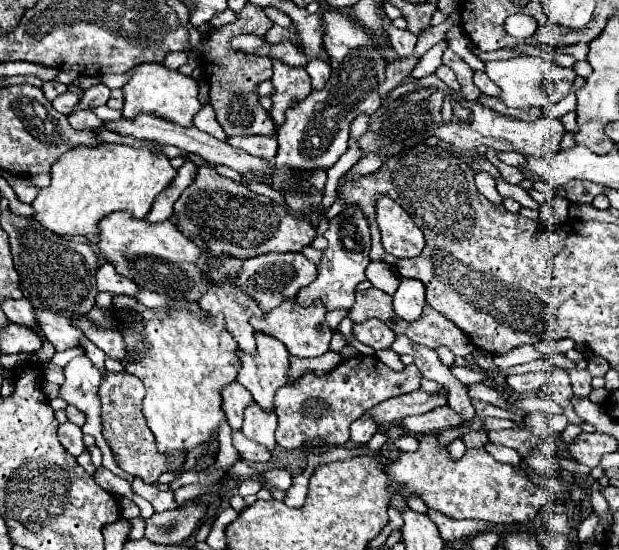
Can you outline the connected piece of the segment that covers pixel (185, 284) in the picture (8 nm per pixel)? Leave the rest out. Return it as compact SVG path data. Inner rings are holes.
M112 212L100 220L100 242L96 244L100 254L104 254L128 280L134 280L146 290L166 294L170 298L182 298L186 302L198 302L208 288L212 288L212 280L208 280L208 272L222 268L220 256L202 254L200 248L182 236L176 228L172 228L170 220L150 224L146 220L134 220L128 212ZM198 260L206 260L206 270L198 266Z

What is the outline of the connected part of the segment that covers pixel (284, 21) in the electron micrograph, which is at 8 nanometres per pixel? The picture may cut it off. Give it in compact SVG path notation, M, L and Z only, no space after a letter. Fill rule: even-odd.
M272 6L264 8L264 12L266 12L266 16L268 16L274 24L280 24L280 26L284 26L284 28L290 28L290 26L292 26L292 20L290 20L284 12L280 12L280 10L272 8Z

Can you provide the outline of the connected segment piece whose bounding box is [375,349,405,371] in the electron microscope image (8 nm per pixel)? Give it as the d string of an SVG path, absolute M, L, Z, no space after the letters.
M384 349L375 352L375 356L382 360L384 364L392 368L393 370L400 371L405 368L405 365L400 360L400 356L396 354L392 349Z

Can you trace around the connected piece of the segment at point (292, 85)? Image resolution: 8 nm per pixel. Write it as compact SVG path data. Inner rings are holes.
M274 62L274 76L272 76L274 92L270 94L272 108L268 110L268 116L272 116L274 128L278 130L282 122L286 120L286 110L292 108L296 102L304 100L312 88L310 88L310 76L304 68L292 68L282 62Z

